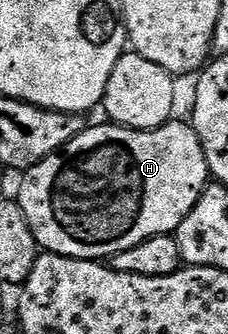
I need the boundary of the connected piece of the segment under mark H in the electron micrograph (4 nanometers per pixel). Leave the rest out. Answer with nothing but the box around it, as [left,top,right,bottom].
[16,121,212,261]

